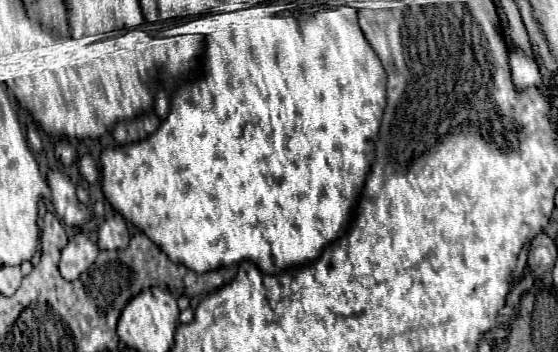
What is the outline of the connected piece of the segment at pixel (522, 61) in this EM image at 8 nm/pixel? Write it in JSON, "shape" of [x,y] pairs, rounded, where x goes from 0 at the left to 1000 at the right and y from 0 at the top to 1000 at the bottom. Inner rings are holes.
{"shape":[[[912,136],[914,185],[918,185],[918,224],[928,247],[950,247],[950,241],[971,241],[971,213],[964,185],[950,168],[950,156]]]}

